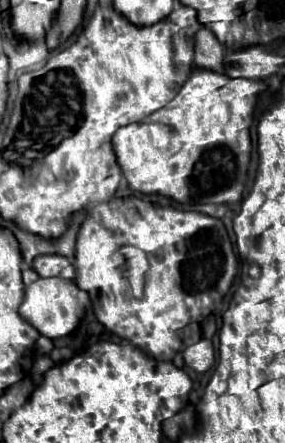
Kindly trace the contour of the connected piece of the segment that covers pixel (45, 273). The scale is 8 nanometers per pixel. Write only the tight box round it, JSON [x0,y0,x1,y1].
[33,254,75,278]

